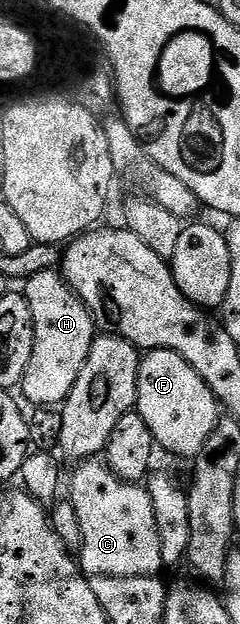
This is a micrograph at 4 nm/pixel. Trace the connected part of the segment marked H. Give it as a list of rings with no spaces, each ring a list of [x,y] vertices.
[[[58,270],[43,271],[25,280],[22,295],[29,301],[35,322],[33,357],[23,374],[22,398],[39,407],[55,407],[67,402],[69,393],[89,357],[89,349],[97,337],[91,311],[77,297]]]

